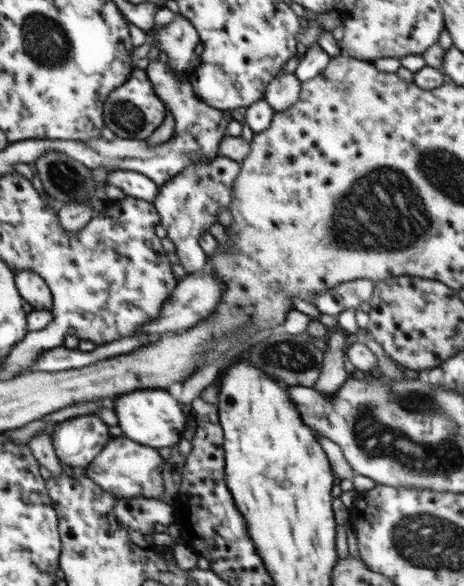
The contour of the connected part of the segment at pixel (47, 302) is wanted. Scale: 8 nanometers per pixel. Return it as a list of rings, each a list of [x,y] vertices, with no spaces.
[[[27,269],[18,270],[16,283],[19,288],[19,294],[25,300],[28,300],[33,310],[50,310],[53,307],[51,289],[37,273],[28,271]]]

